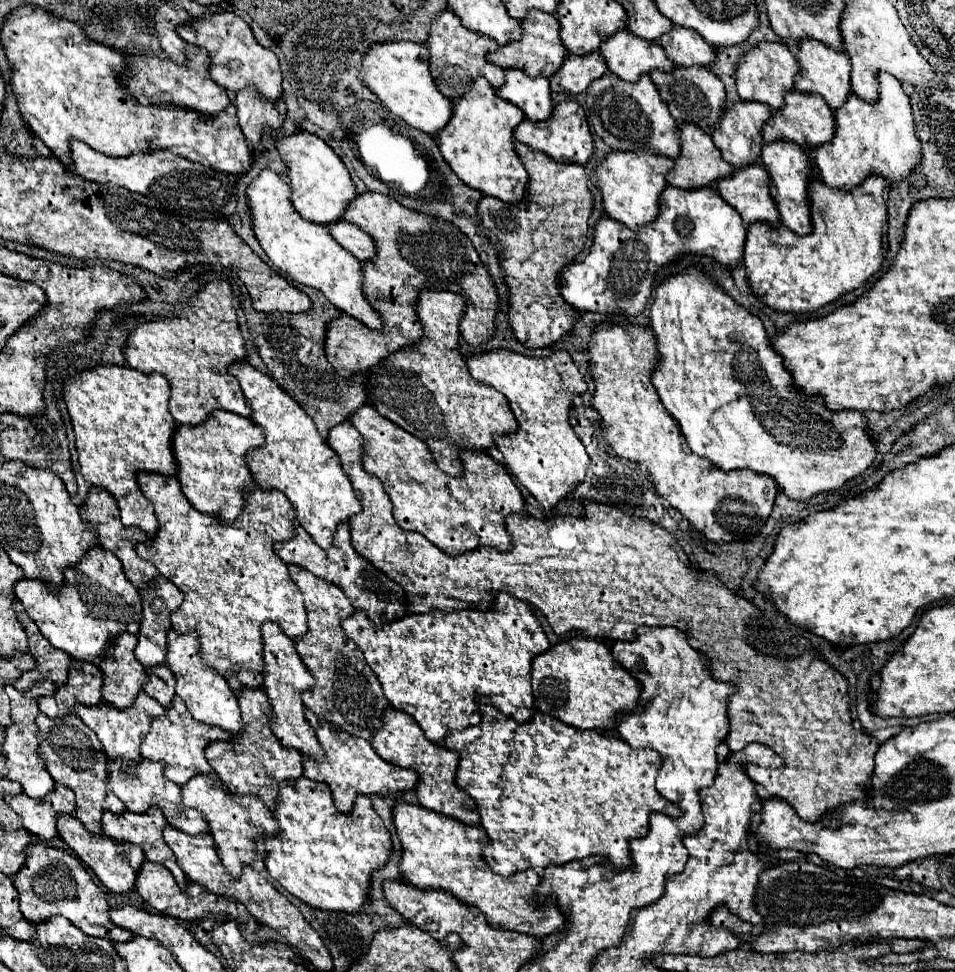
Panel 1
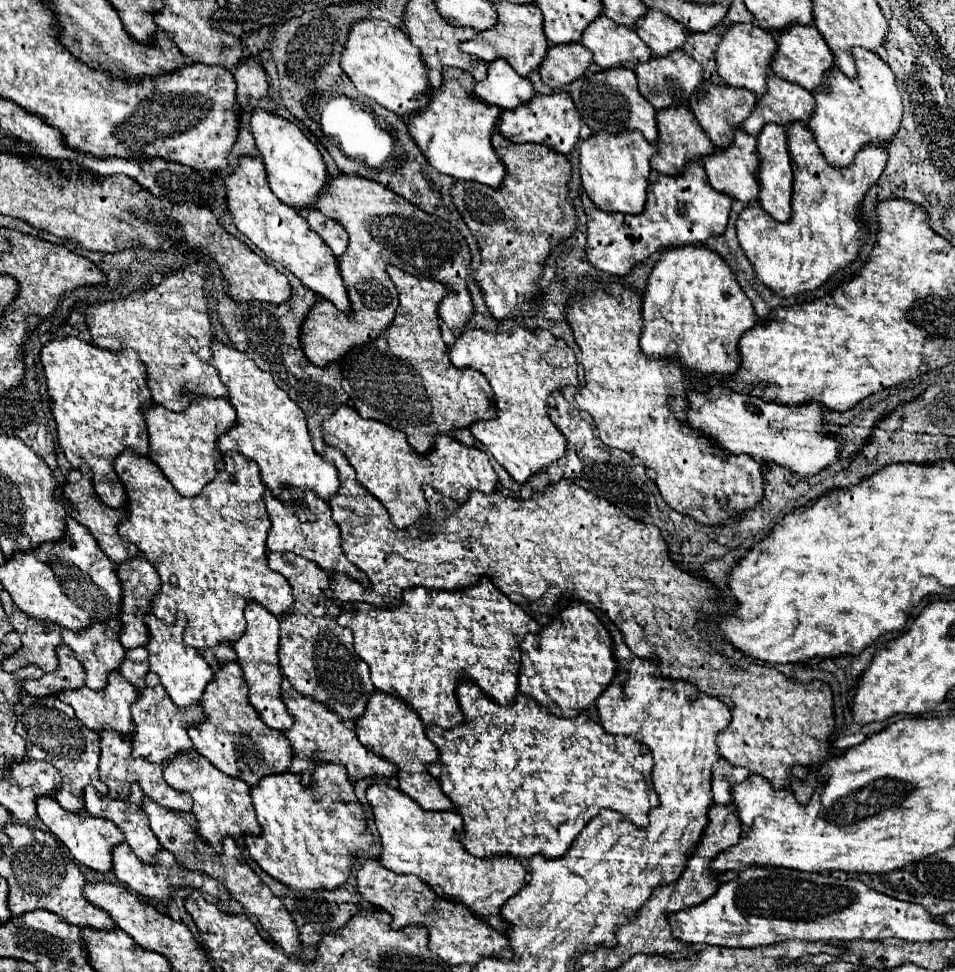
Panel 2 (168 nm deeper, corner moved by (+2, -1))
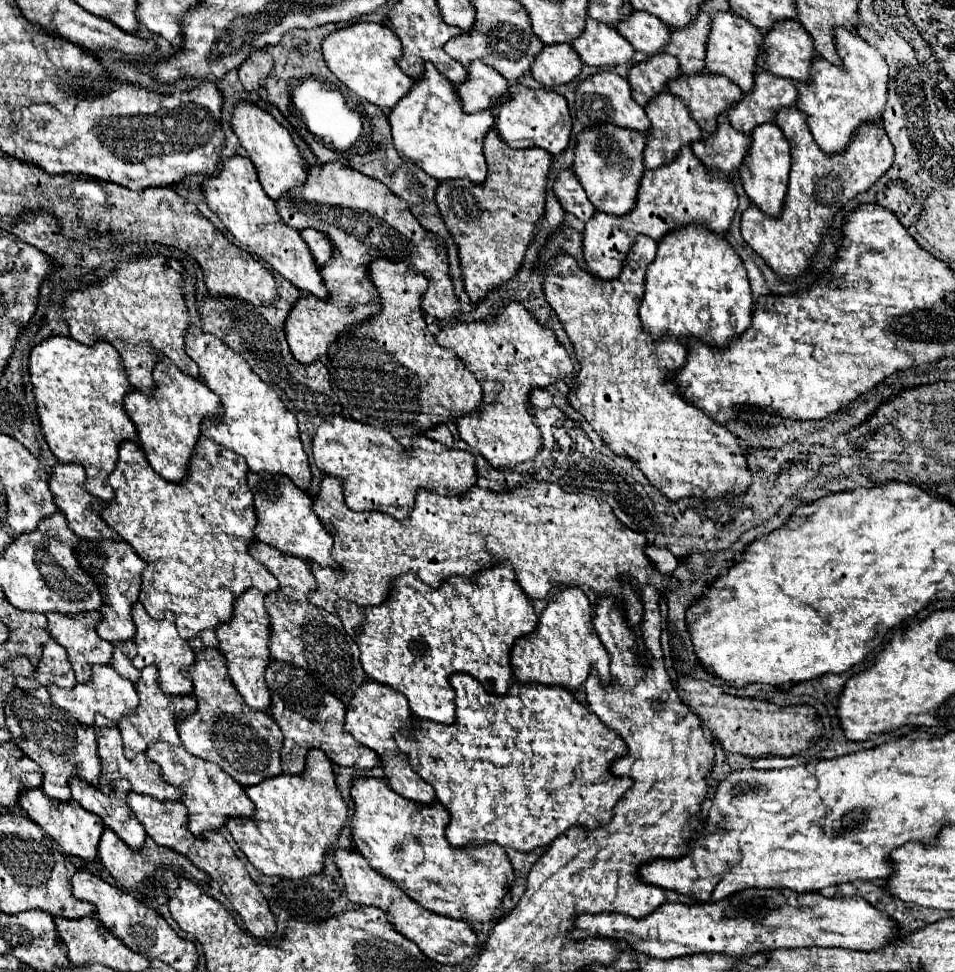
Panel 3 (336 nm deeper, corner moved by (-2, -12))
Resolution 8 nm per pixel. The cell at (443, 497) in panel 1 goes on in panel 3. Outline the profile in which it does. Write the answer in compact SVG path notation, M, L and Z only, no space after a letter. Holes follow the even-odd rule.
M336 415L332 421L318 427L312 439L312 453L320 471L344 481L344 497L350 509L384 511L398 521L408 519L418 489L460 497L476 487L478 481L476 459L468 451L448 449L426 435L412 439L412 449L404 451L388 431L368 427L342 415Z

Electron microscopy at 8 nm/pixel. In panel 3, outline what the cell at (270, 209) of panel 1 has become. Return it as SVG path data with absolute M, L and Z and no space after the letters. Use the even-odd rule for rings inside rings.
M240 155L230 157L216 177L204 181L202 189L206 195L208 207L220 217L224 227L234 235L238 243L242 243L252 253L256 253L260 259L264 259L274 271L278 271L298 289L308 291L310 295L322 301L330 297L324 285L324 279L320 277L320 267L316 265L312 251L308 249L300 231L286 227L284 221L276 215L276 205L264 193L250 159L240 157Z

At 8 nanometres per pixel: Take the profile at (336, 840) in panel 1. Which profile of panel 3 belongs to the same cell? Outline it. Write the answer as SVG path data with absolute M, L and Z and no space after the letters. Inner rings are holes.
M312 749L302 775L276 775L260 785L244 787L256 805L254 819L230 819L226 829L248 861L264 875L304 879L324 871L324 857L348 821L348 805L336 785L332 763L324 751Z

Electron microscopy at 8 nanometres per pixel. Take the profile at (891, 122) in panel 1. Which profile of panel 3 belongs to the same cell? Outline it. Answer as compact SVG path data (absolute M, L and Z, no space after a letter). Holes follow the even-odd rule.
M836 29L836 47L844 67L834 67L822 57L816 57L810 79L806 83L796 83L800 93L796 109L806 115L806 123L818 147L832 155L844 153L856 129L864 123L878 123L888 101L888 65L884 57L846 29Z

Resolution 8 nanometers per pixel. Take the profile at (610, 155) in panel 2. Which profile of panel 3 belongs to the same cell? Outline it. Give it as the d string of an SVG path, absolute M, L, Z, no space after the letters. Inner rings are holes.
M616 125L586 129L578 135L572 169L596 211L610 215L626 215L632 207L636 207L638 187L644 175L644 145L646 135Z

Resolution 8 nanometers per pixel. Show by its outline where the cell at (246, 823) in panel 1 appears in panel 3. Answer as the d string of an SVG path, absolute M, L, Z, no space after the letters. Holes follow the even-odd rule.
M164 741L150 745L146 755L162 767L162 777L182 791L182 803L188 807L188 829L196 837L202 837L208 829L226 827L228 819L254 817L254 803L248 799L244 787L226 775L216 763L190 755L182 745L168 745Z

